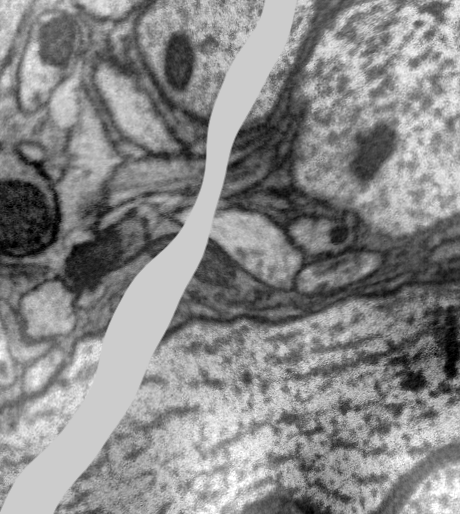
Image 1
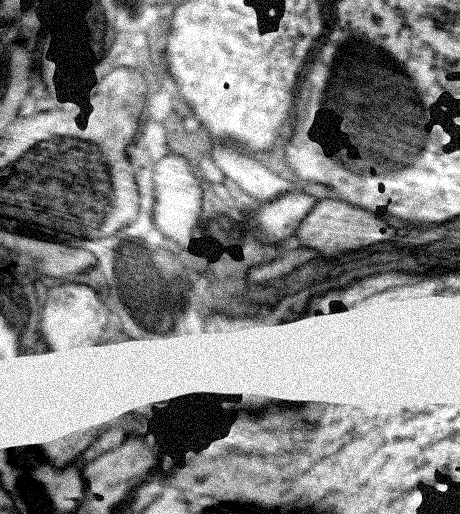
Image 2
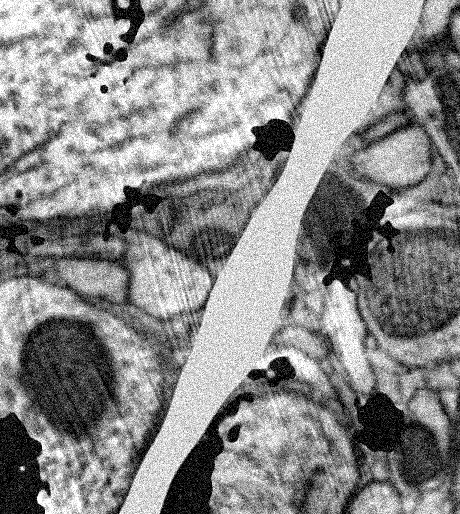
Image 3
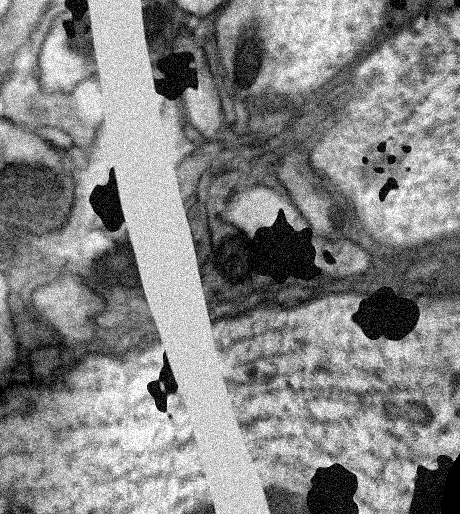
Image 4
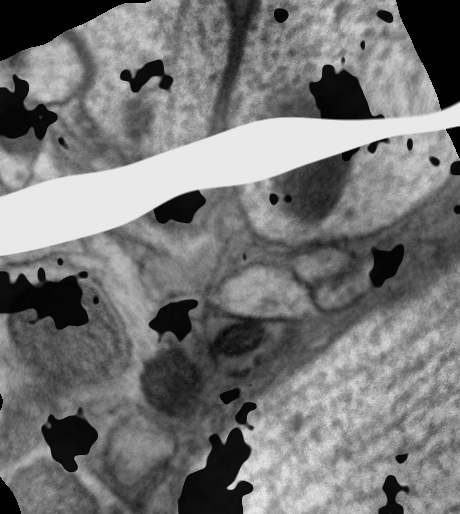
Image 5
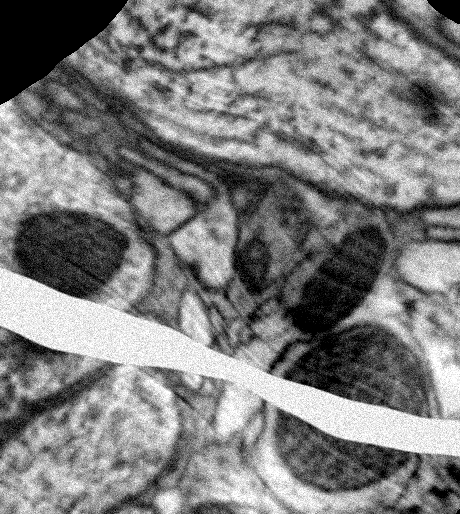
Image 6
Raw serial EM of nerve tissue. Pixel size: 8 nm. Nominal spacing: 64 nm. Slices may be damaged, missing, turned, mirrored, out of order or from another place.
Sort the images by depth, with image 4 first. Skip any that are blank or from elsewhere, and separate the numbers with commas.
4, 1, 5, 3, 6, 2

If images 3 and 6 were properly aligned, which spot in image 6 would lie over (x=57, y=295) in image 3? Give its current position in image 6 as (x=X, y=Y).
(x=116, y=205)

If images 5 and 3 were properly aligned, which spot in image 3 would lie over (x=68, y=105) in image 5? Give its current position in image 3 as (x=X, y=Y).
(x=369, y=477)

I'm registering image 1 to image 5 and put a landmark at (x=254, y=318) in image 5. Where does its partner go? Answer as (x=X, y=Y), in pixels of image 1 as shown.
(x=234, y=260)

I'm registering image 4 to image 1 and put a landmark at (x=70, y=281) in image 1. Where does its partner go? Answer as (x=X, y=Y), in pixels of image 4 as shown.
(x=87, y=291)

